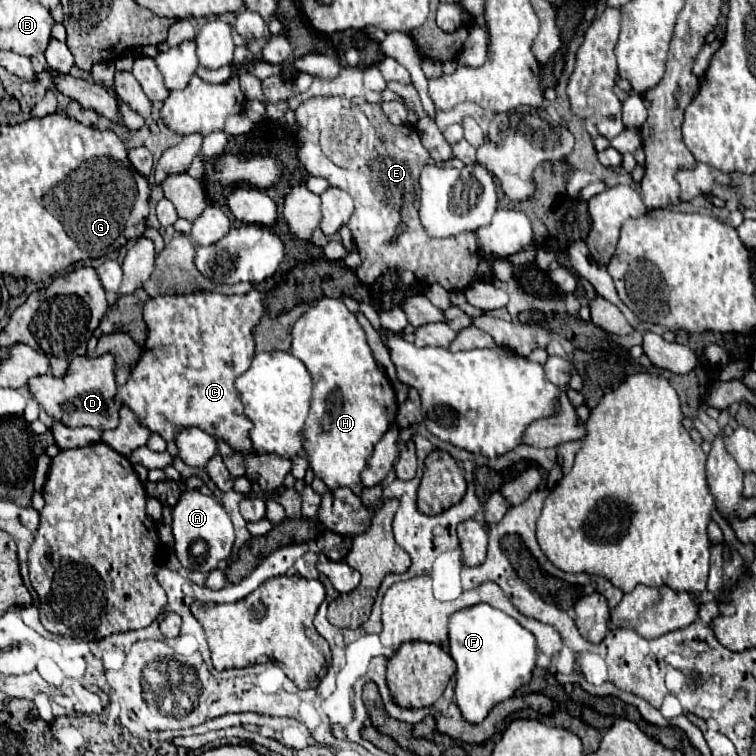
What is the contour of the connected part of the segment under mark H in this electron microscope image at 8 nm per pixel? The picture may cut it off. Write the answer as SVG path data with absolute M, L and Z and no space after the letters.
M323 297L293 325L291 353L303 361L313 379L311 409L303 427L303 449L315 477L329 489L349 487L361 495L361 471L375 443L391 429L397 399L389 377L371 355L367 335L341 299Z

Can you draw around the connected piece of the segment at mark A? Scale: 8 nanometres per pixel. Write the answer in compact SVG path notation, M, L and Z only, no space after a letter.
M197 489L185 491L179 497L177 505L173 507L171 515L173 515L171 529L173 529L173 539L175 539L173 549L185 569L209 573L219 565L219 561L223 561L231 555L231 547L235 541L233 523L231 523L231 517L227 515L227 511L213 497L203 495Z

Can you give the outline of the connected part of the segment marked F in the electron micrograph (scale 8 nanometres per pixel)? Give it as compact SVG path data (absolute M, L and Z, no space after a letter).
M479 603L451 615L449 655L457 663L455 703L465 721L477 725L497 703L511 699L513 693L531 679L537 645L535 637L515 619L487 603Z

